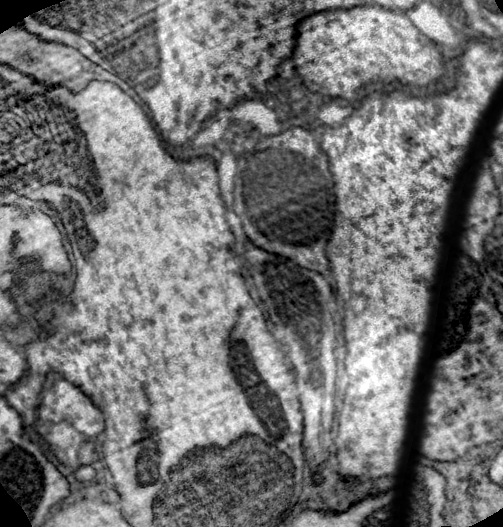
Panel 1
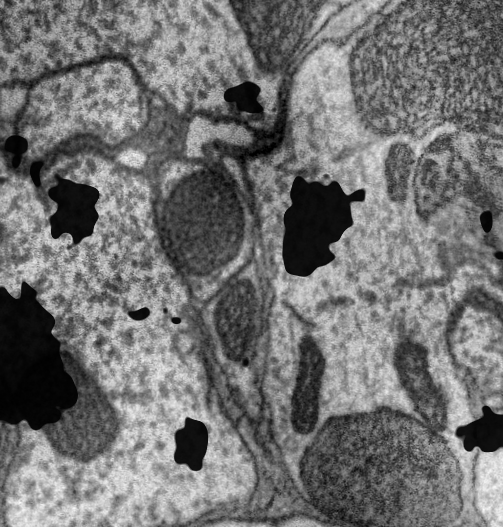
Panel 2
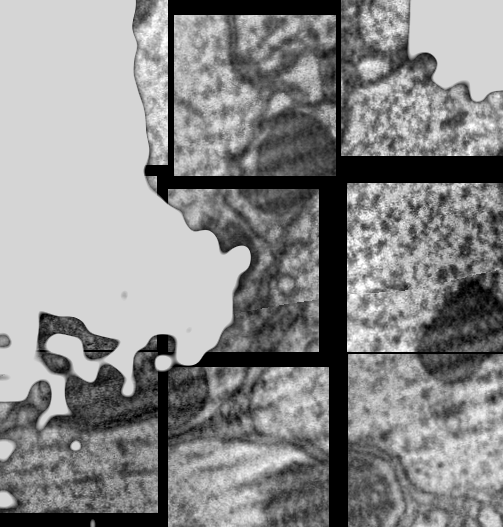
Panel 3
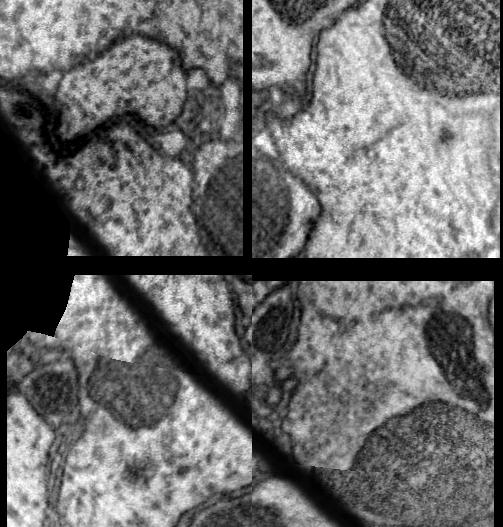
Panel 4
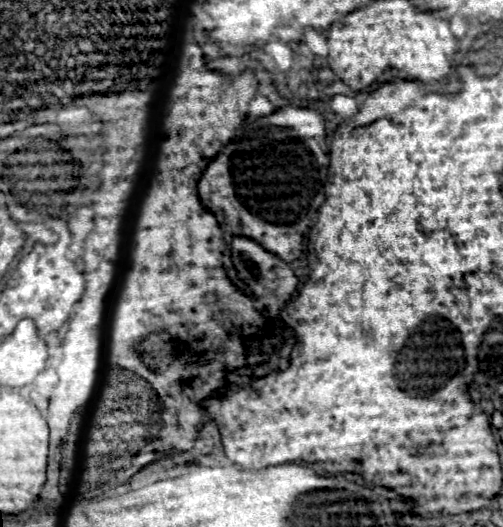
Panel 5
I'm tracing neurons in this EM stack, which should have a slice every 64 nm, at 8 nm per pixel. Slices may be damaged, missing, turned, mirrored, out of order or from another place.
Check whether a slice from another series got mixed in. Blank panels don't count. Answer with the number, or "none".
none

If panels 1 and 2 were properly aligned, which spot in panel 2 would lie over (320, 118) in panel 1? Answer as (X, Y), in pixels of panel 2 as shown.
(141, 162)

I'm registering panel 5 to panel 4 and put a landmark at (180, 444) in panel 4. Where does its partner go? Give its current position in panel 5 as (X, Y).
(382, 425)

